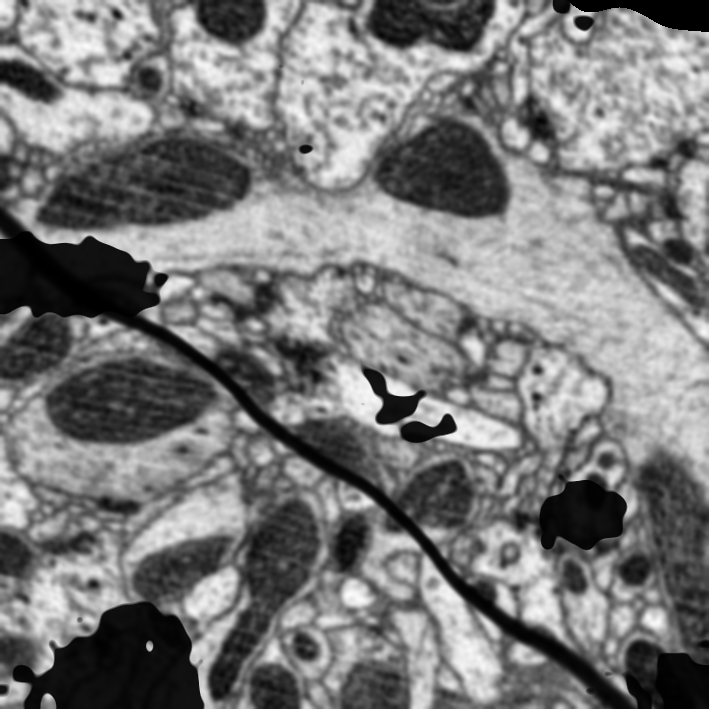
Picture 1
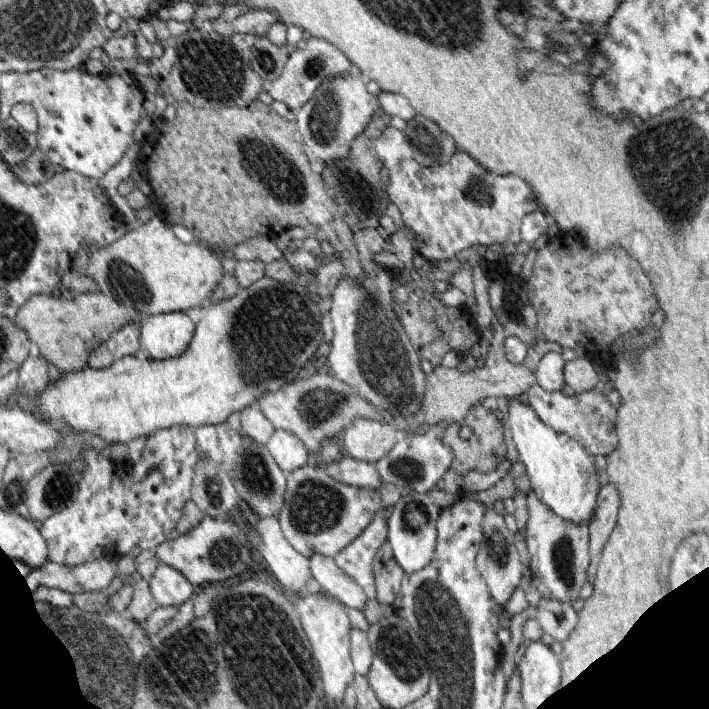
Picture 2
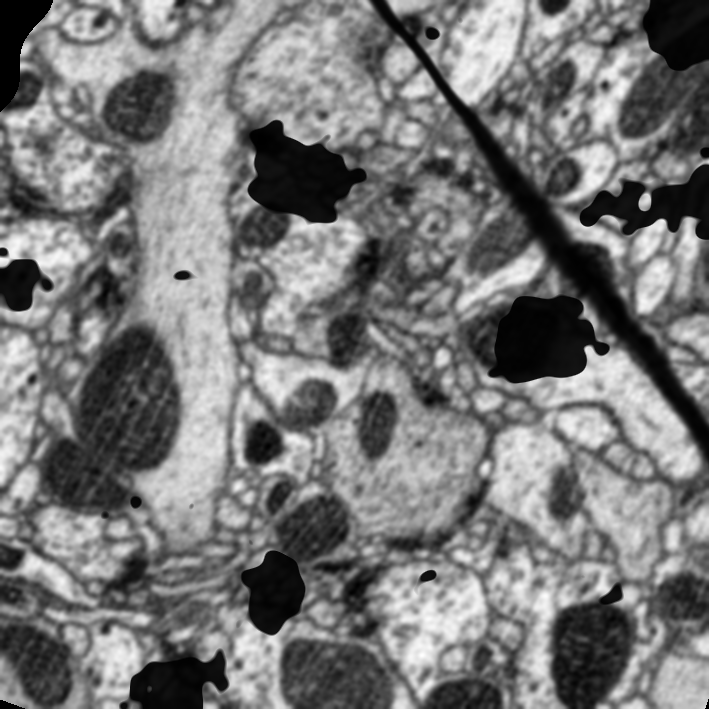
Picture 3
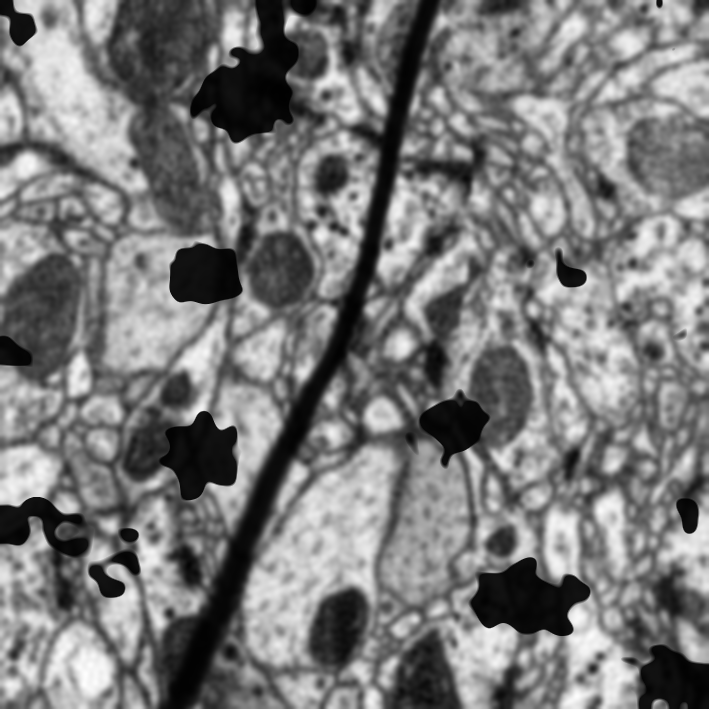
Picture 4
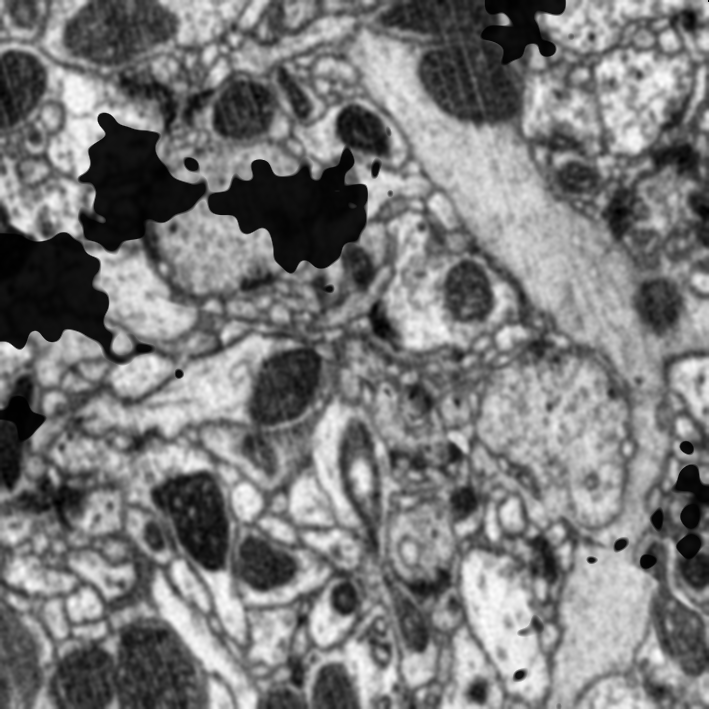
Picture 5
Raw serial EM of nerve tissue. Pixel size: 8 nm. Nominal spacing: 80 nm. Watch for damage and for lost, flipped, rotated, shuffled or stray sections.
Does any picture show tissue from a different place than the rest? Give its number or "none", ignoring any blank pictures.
4

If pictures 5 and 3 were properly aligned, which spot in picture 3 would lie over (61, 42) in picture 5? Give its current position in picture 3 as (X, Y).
(386, 704)

